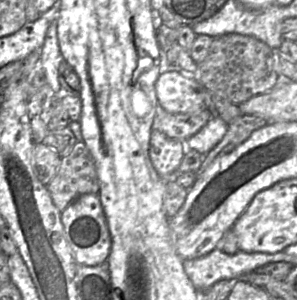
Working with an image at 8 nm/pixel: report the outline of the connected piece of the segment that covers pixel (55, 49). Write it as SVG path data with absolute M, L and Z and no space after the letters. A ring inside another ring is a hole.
M57 19L48 28L41 49L40 69L43 71L45 79L52 92L63 93L63 88L59 82L59 67L64 62L64 57L58 42Z

